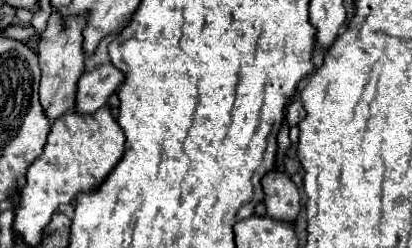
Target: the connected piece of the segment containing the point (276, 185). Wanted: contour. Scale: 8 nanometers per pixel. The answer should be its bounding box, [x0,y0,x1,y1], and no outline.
[263,171,301,223]

